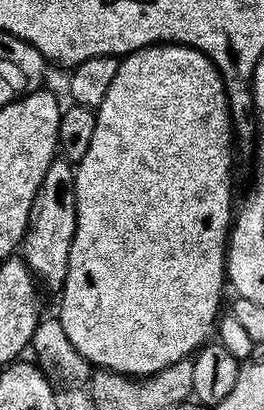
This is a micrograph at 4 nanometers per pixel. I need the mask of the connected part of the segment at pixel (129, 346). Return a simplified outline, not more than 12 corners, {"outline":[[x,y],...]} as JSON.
{"outline":[[120,60],[58,319],[154,375],[213,335],[234,137],[220,69]]}

